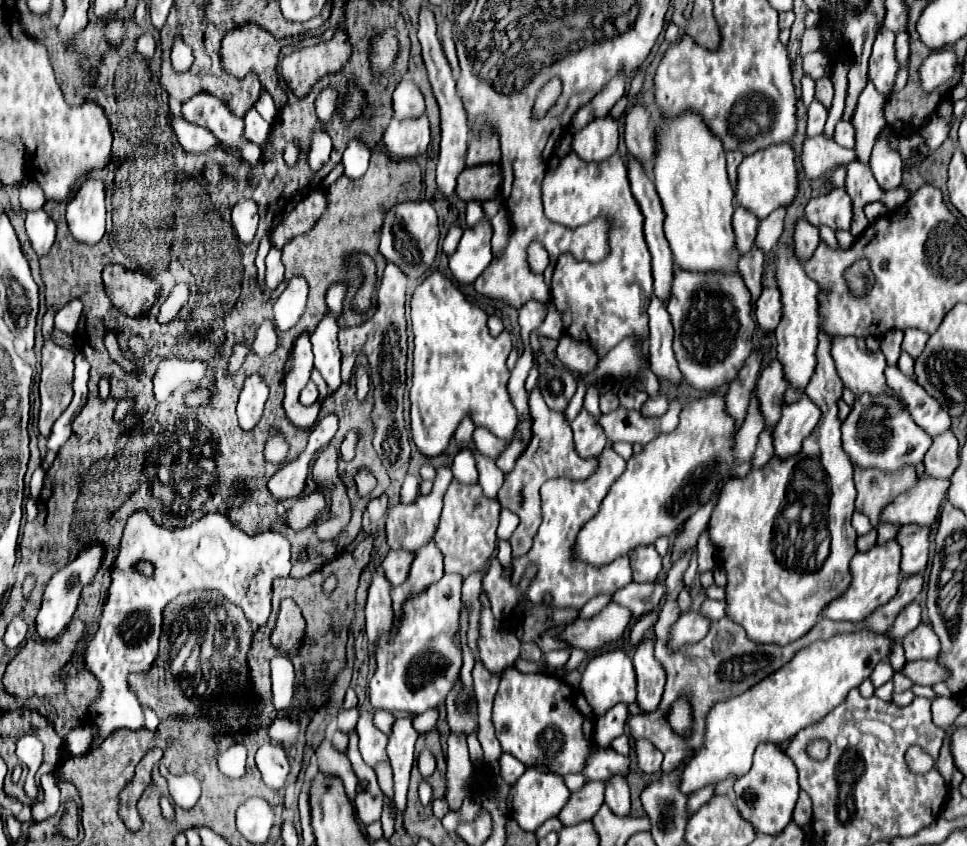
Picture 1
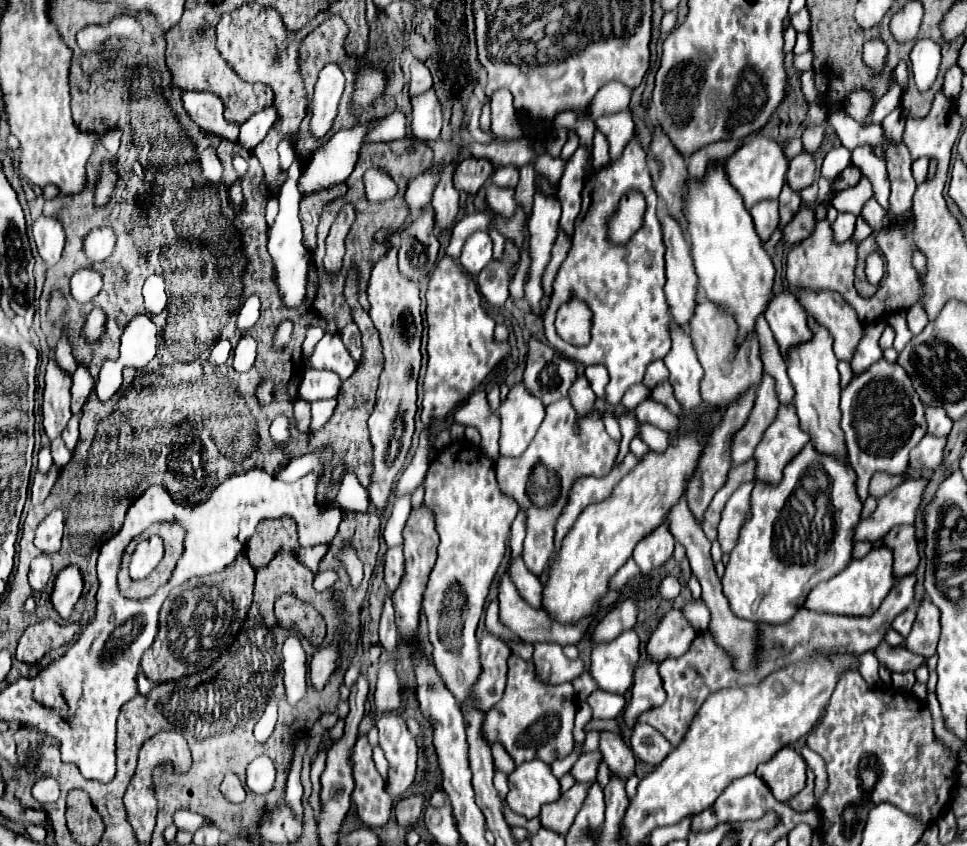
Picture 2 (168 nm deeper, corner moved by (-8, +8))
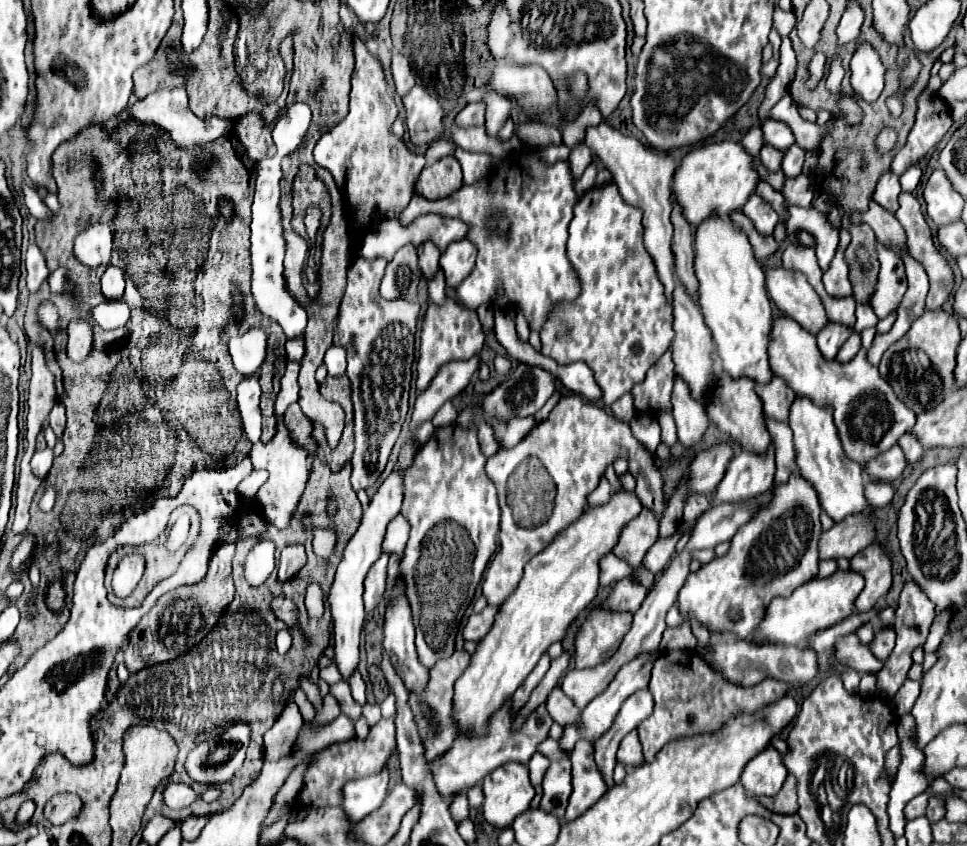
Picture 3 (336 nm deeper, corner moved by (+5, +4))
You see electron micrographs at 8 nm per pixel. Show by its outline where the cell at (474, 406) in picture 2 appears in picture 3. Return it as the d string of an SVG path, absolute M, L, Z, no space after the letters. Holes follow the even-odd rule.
M452 401L446 402L436 414L434 414L434 428L442 428L442 426L448 426L456 420L456 408L454 407Z

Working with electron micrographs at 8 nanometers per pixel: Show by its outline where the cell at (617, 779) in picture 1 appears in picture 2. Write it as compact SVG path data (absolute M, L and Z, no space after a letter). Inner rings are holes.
M601 732L599 750L609 770L615 772L615 776L619 776L623 782L627 782L635 774L635 756L621 736L611 732Z

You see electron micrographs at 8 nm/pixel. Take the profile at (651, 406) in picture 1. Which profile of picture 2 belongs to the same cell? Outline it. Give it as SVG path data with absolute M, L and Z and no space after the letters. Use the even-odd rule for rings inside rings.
M647 398L645 402L641 402L635 408L635 414L637 414L637 420L641 424L647 422L647 424L653 424L653 426L665 430L665 432L675 432L677 430L677 424L679 424L677 416L673 412L669 412L667 406L659 404L659 402L651 400L651 398Z

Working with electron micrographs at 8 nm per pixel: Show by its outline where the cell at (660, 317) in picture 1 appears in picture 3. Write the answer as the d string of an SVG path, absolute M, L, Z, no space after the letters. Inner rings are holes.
M676 378L676 382L674 382L672 406L674 406L672 414L674 414L676 426L678 426L678 440L686 448L696 446L704 438L710 420L708 420L702 404L692 400L692 396L686 388L686 382L680 378Z

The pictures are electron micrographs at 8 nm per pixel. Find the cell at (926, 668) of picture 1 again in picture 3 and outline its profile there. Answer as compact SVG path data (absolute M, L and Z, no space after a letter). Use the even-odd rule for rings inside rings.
M856 634L842 636L842 640L834 644L834 660L856 670L858 674L868 674L868 672L876 674L882 668L882 662L874 658L868 646L858 642Z

